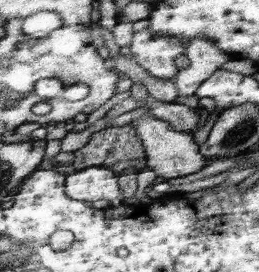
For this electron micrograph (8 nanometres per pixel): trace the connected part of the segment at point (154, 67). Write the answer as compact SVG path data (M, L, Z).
M147 27L134 32L130 49L147 72L161 80L173 80L179 72L174 60L184 54L184 43L179 37L154 33Z

